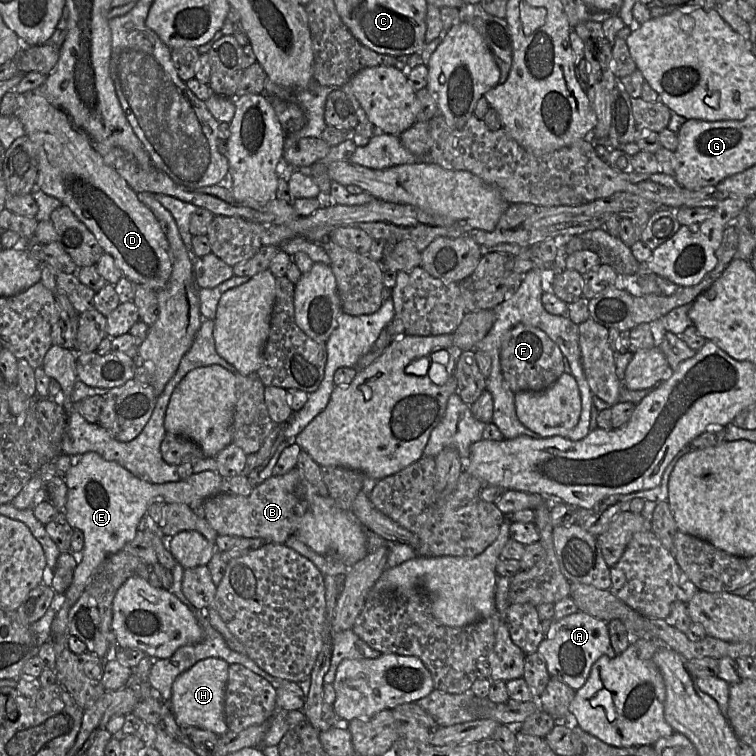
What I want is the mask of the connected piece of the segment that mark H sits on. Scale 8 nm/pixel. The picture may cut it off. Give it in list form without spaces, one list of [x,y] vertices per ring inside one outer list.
[[[208,657],[198,661],[176,678],[173,683],[170,709],[181,728],[199,727],[219,736],[228,732],[224,716],[224,701],[229,666],[230,664],[221,658]]]

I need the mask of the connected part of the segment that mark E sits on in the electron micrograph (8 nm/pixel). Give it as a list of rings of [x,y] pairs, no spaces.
[[[87,452],[81,456],[72,456],[72,457],[78,457],[76,459],[76,464],[71,468],[70,472],[68,473],[66,477],[66,484],[68,487],[68,494],[67,494],[67,502],[65,504],[66,506],[66,518],[68,523],[72,526],[73,529],[79,529],[83,532],[84,534],[84,547],[82,550],[82,561],[77,565],[75,571],[74,571],[74,577],[73,581],[68,588],[68,590],[65,593],[65,601],[57,613],[55,619],[52,622],[52,627],[51,627],[51,637],[50,637],[50,642],[53,644],[53,647],[55,649],[56,655],[60,654],[61,651],[63,651],[65,648],[68,648],[68,638],[70,636],[69,634],[69,629],[68,629],[68,616],[70,609],[74,606],[74,604],[78,601],[78,599],[81,597],[81,595],[86,591],[87,585],[89,583],[89,580],[94,573],[94,571],[98,568],[98,566],[109,556],[121,551],[124,549],[124,547],[132,542],[137,534],[137,531],[139,530],[139,525],[143,517],[147,515],[147,509],[149,505],[154,502],[154,501],[166,501],[167,503],[183,503],[189,505],[193,510],[196,509],[197,507],[200,507],[203,505],[203,503],[209,499],[210,497],[217,495],[221,493],[221,485],[223,481],[223,477],[218,473],[218,472],[213,472],[213,471],[203,471],[199,473],[193,473],[189,478],[186,480],[180,480],[178,482],[169,482],[169,483],[164,483],[164,484],[154,484],[150,482],[143,481],[139,479],[138,477],[134,476],[129,470],[127,470],[125,467],[121,466],[119,463],[115,461],[108,461],[105,460],[101,455],[99,455],[96,452]]]

